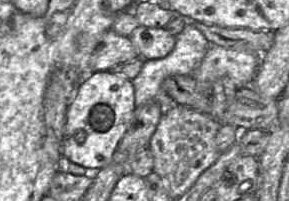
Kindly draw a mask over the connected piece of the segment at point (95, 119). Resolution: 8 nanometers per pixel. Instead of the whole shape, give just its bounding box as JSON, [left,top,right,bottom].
[62,71,135,173]

